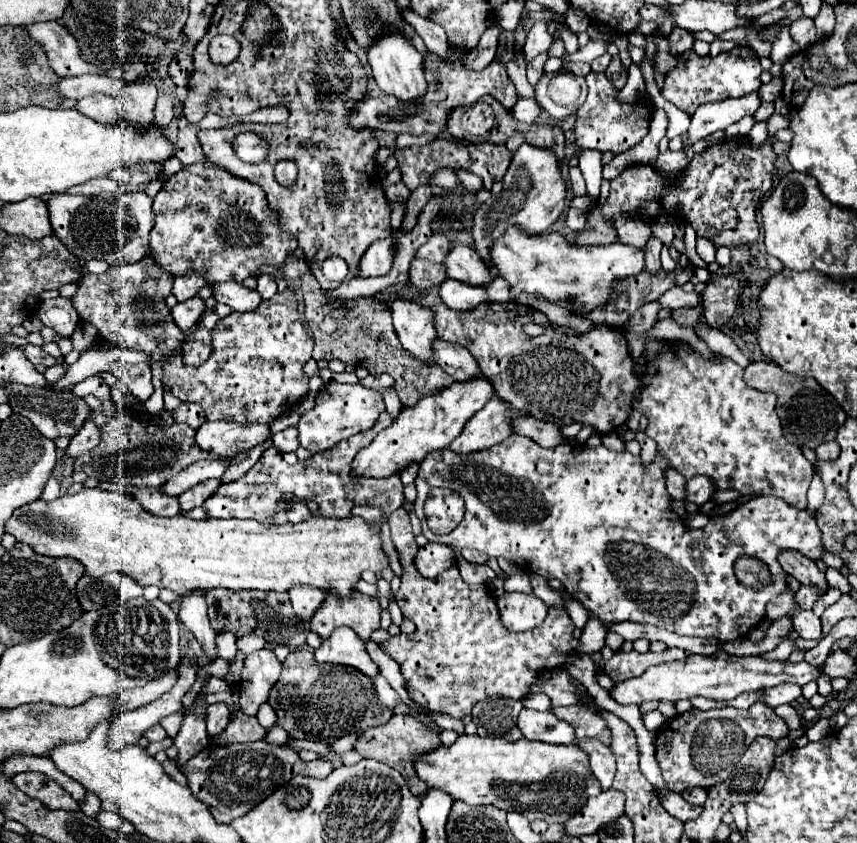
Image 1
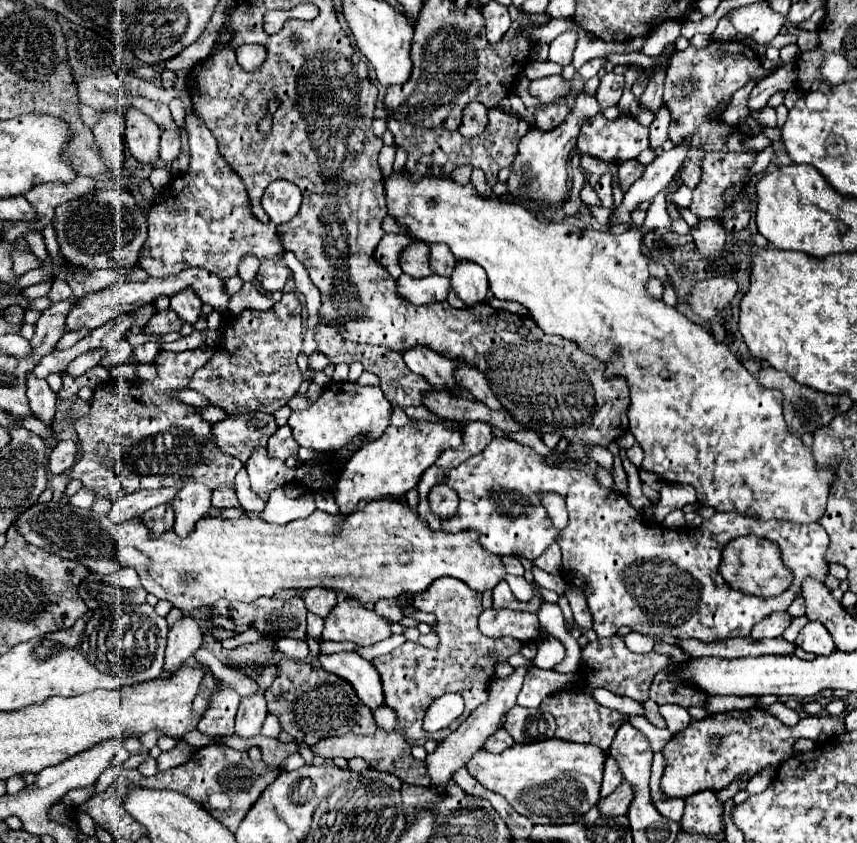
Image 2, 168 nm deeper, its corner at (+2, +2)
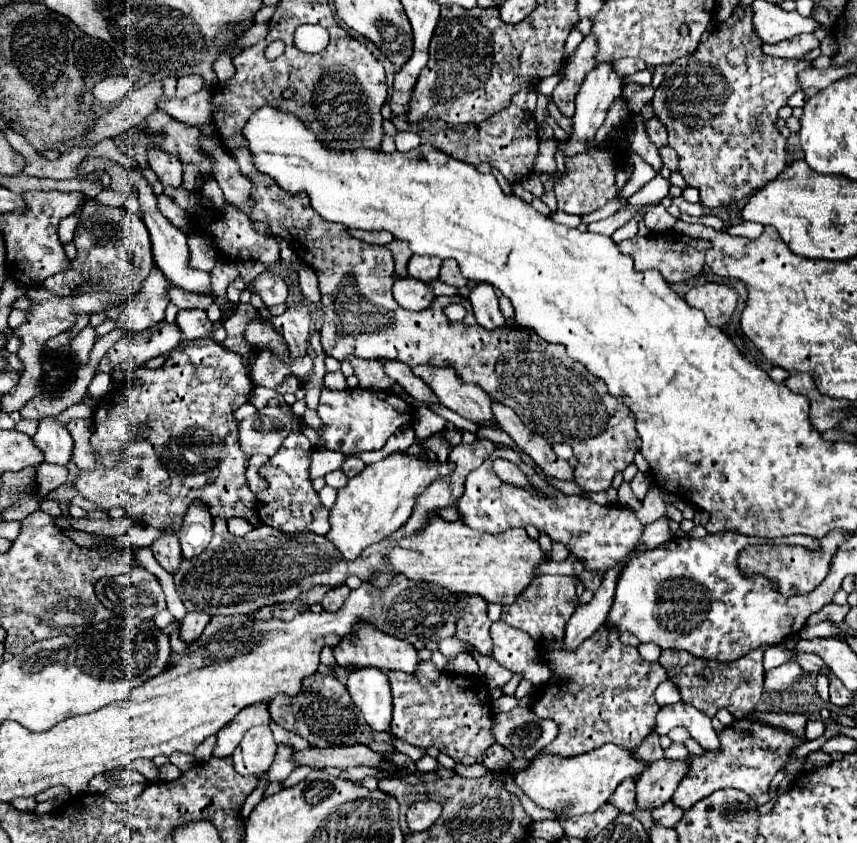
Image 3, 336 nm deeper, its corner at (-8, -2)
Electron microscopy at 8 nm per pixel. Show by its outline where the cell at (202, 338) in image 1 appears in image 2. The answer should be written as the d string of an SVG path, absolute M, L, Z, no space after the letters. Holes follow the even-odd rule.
M200 345L184 353L160 351L154 359L158 379L116 381L96 387L90 399L90 413L74 421L82 455L72 467L72 479L80 479L96 497L106 499L120 499L120 495L140 489L182 487L190 481L204 483L210 489L220 483L230 483L242 463L218 451L212 443L210 423L202 421L192 407L168 395L168 391L184 389L192 373L202 367L214 351L214 345ZM142 395L150 395L150 401L142 399Z

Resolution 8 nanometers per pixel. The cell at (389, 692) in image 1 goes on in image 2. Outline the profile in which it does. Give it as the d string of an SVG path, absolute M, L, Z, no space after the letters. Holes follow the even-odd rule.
M382 703L374 711L374 719L376 719L378 727L384 727L384 729L394 729L396 727L396 711L392 711L392 707L388 707L386 703Z

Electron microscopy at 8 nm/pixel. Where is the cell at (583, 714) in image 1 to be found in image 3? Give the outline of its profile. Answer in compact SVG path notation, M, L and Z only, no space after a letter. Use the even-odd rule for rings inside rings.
M540 575L538 583L534 583L534 587L530 587L530 591L526 591L522 599L518 599L518 603L506 605L502 609L502 621L526 631L538 645L540 663L544 663L550 669L548 683L544 683L534 693L534 701L530 703L530 709L538 717L552 719L558 725L556 739L548 747L544 747L542 753L574 757L574 755L582 755L592 749L598 749L604 743L616 743L626 749L636 749L652 733L656 725L656 713L660 711L660 705L654 699L654 691L662 681L666 681L666 671L662 671L660 663L644 661L638 653L638 647L620 643L616 635L616 627L602 625L578 649L566 651L564 649L564 627L578 605L578 597L574 591L576 581L578 577L574 575Z

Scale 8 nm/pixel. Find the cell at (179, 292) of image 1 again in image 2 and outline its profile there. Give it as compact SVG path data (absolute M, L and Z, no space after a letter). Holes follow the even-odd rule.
M186 287L178 293L172 295L172 301L170 301L170 309L174 309L186 323L196 323L198 317L200 317L200 307L202 307L202 301L196 297L196 291L192 291L192 287Z

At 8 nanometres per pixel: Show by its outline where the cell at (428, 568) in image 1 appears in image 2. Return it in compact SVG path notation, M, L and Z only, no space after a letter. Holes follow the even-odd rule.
M62 501L36 503L26 509L14 525L28 543L64 559L76 559L84 563L92 573L108 575L120 567L134 567L140 575L142 587L148 593L156 595L158 599L170 601L184 613L190 613L200 607L210 607L218 599L236 599L248 603L256 601L258 597L272 597L280 589L304 591L312 587L338 591L342 595L358 599L358 603L376 603L382 597L420 593L438 577L456 577L474 591L486 591L494 589L506 575L500 557L492 555L490 551L482 551L472 531L462 531L460 535L444 535L438 531L430 531L428 525L418 519L416 509L404 507L394 501L374 501L362 511L350 513L346 519L318 509L310 517L296 519L286 525L272 525L262 519L248 517L204 517L196 523L194 533L184 539L178 537L174 529L168 529L158 539L138 517L126 523L114 523L108 515L96 513L92 509L80 509Z

